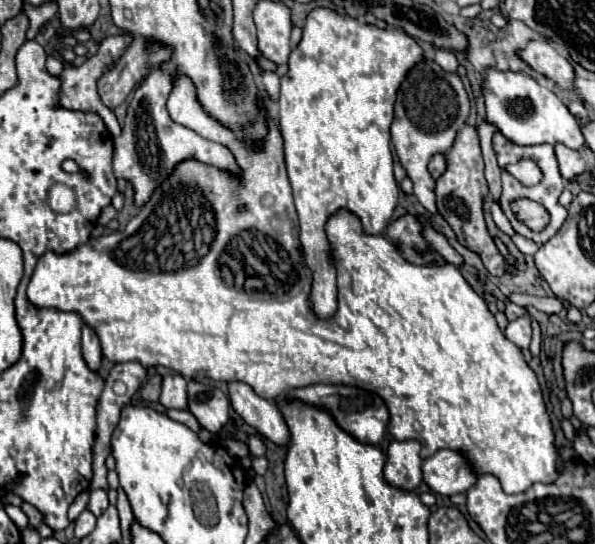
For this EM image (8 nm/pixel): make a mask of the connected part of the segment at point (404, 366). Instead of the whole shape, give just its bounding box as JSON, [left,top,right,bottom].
[28,77,564,493]

